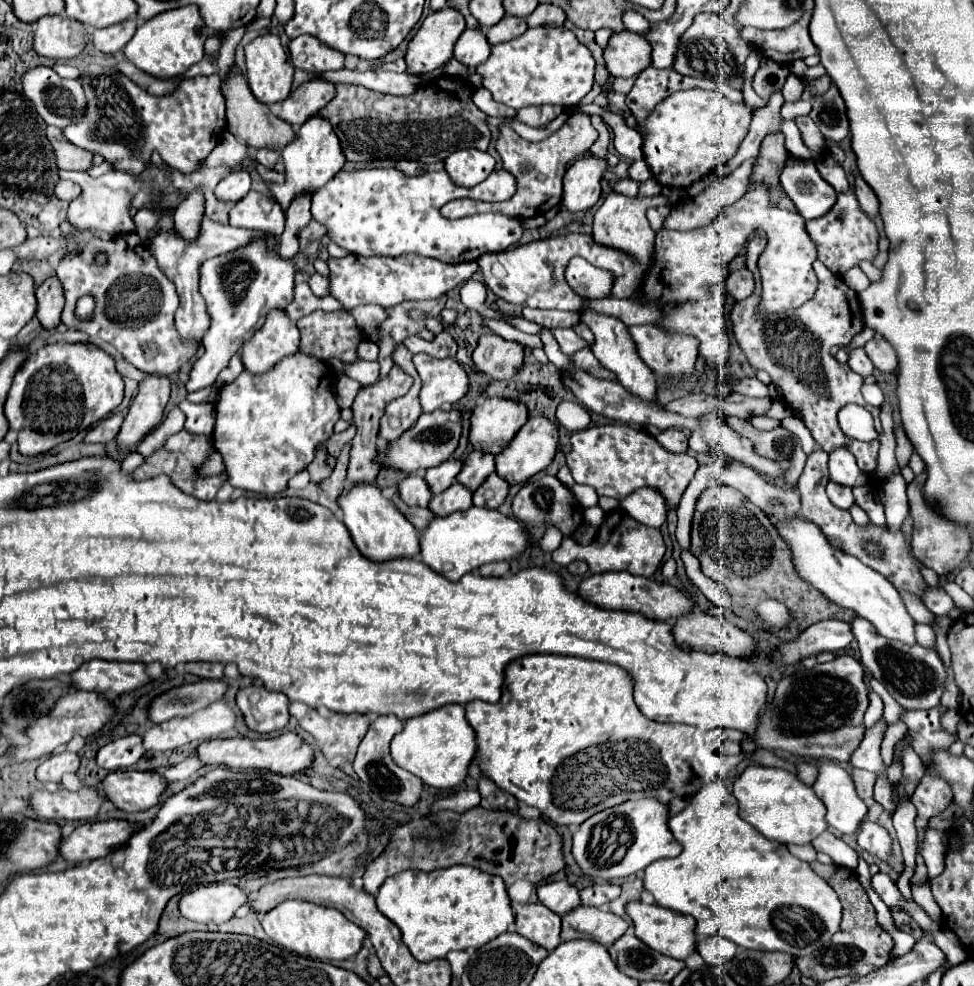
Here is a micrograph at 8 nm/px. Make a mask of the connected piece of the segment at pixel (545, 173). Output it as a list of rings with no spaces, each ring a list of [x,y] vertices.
[[[573,113],[559,131],[555,131],[551,137],[539,143],[531,143],[521,139],[511,127],[501,127],[501,135],[497,139],[497,151],[503,159],[503,167],[511,171],[517,177],[517,193],[505,201],[505,203],[481,203],[473,199],[455,199],[447,203],[441,213],[449,219],[459,219],[483,211],[493,211],[493,213],[503,213],[509,217],[537,217],[553,209],[555,205],[561,203],[561,193],[563,193],[563,175],[567,171],[567,165],[581,157],[583,153],[589,151],[589,147],[597,139],[597,129],[591,125],[591,117],[585,113]]]

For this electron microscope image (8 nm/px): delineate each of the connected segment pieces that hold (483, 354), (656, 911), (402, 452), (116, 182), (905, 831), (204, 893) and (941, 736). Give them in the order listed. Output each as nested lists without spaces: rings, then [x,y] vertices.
[[[485,333],[479,337],[479,345],[473,351],[473,363],[481,373],[493,379],[511,379],[523,365],[523,347],[517,341]]]
[[[629,901],[625,905],[625,913],[633,919],[635,935],[653,951],[675,959],[687,959],[687,955],[695,951],[695,919],[691,919],[689,915],[679,915],[677,911],[663,909],[655,903],[647,905],[641,901]]]
[[[457,409],[423,413],[413,427],[409,427],[399,439],[395,439],[395,443],[387,443],[387,447],[379,451],[375,461],[381,467],[391,467],[395,471],[403,471],[411,475],[421,469],[429,469],[447,461],[451,453],[457,449],[459,437],[461,437],[461,413]]]
[[[65,171],[65,179],[73,179],[81,185],[81,195],[71,201],[69,205],[69,221],[79,227],[79,231],[85,231],[89,227],[101,227],[104,232],[116,234],[131,233],[135,231],[135,221],[131,217],[131,203],[133,195],[137,195],[143,189],[143,181],[139,181],[139,175],[131,175],[127,171],[111,171],[101,177],[91,177],[89,173],[79,171]]]
[[[903,800],[898,806],[895,815],[892,816],[893,826],[896,830],[897,839],[902,848],[905,870],[901,873],[897,887],[903,896],[912,900],[910,879],[915,872],[915,858],[917,854],[917,829],[915,817],[917,810],[911,801]]]
[[[207,883],[179,901],[181,915],[197,923],[227,923],[235,911],[251,903],[247,893],[231,883]]]
[[[939,705],[927,711],[907,711],[903,715],[903,721],[909,727],[907,733],[911,737],[911,747],[921,757],[923,765],[931,761],[935,751],[947,749],[949,745],[955,743],[955,735],[945,731],[945,727],[941,725],[943,713],[945,709]]]

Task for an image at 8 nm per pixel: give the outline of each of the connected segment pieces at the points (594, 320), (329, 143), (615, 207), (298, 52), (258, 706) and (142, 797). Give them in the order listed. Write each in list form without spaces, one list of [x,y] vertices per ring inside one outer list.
[[[587,311],[581,315],[581,321],[593,331],[595,335],[595,343],[593,343],[593,351],[595,351],[595,357],[603,363],[605,369],[613,371],[617,375],[617,381],[627,389],[631,391],[633,395],[641,397],[641,399],[649,399],[653,401],[655,399],[655,375],[653,371],[645,365],[645,361],[639,357],[637,353],[637,347],[635,347],[635,341],[631,339],[629,335],[629,329],[627,325],[613,317],[613,315],[603,315],[603,313],[595,313],[595,311]]]
[[[319,115],[307,119],[307,123],[303,123],[299,127],[297,139],[283,149],[283,159],[285,159],[287,181],[285,181],[285,185],[277,185],[277,187],[269,189],[271,195],[279,201],[279,205],[283,209],[289,207],[291,199],[297,193],[315,191],[315,189],[323,187],[345,165],[345,157],[343,157],[339,139],[337,139],[331,123],[327,123],[327,119],[319,119]]]
[[[611,193],[603,201],[603,205],[597,209],[595,221],[593,221],[593,237],[595,237],[595,243],[599,243],[603,247],[617,249],[617,251],[623,251],[623,253],[631,255],[641,265],[643,273],[641,273],[639,289],[641,289],[641,283],[643,283],[645,273],[649,271],[651,255],[655,253],[655,247],[653,247],[655,245],[655,231],[651,229],[647,217],[645,217],[645,211],[649,207],[657,207],[657,205],[667,205],[667,199],[663,195],[651,197],[651,199],[637,199],[637,197],[625,197],[625,195],[619,195],[619,193]]]
[[[311,35],[291,39],[289,53],[291,53],[293,67],[309,71],[309,73],[343,69],[345,55],[335,49],[329,49],[327,45],[323,45],[319,39],[315,39]]]
[[[261,685],[245,687],[235,697],[243,721],[251,731],[273,733],[289,721],[289,699],[283,693],[271,693]]]
[[[119,769],[103,779],[103,791],[123,811],[147,811],[159,803],[169,781],[155,771]]]

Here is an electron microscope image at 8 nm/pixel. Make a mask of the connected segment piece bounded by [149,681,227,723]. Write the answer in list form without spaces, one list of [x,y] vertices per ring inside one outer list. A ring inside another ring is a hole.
[[[199,681],[199,683],[171,689],[171,691],[159,695],[151,703],[149,717],[155,723],[163,723],[173,717],[189,715],[201,707],[207,707],[207,705],[219,701],[223,697],[225,689],[227,689],[227,685],[223,681]]]

